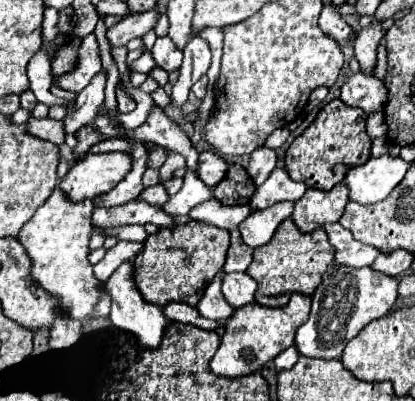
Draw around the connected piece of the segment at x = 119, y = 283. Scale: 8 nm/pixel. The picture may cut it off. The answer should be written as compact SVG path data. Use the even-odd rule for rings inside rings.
M131 260L129 264L123 264L121 268L117 268L113 272L113 276L107 280L105 288L111 292L111 298L113 298L113 304L111 304L111 314L109 314L109 320L115 328L123 330L123 332L129 332L133 334L139 344L143 344L147 350L155 350L159 348L161 340L163 340L163 334L165 334L165 328L169 326L169 318L163 314L163 308L161 306L155 306L155 304L147 304L141 296L139 296L139 290L135 288L135 282L131 280Z

